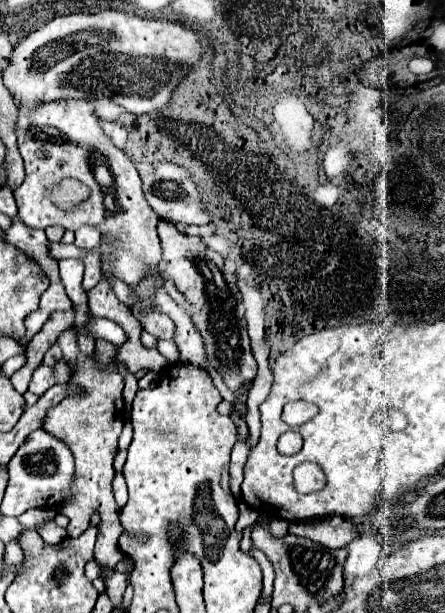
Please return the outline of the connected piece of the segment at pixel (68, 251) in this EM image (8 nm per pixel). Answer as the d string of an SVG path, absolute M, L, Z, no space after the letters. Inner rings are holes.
M49 242L47 244L49 246L49 254L51 254L51 258L55 258L55 260L61 260L61 258L81 258L81 250L79 248L75 248L75 246L59 246L59 242Z

